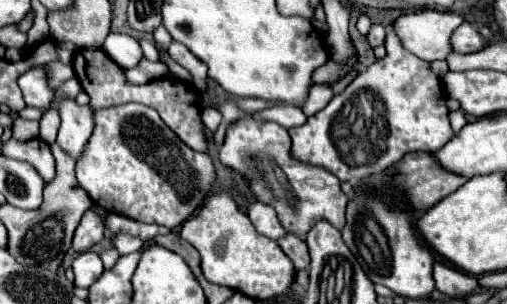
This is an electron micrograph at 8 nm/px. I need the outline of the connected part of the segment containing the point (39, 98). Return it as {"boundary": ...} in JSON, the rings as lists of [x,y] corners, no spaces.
{"boundary":[[[37,66],[35,70],[29,70],[29,72],[21,74],[19,80],[17,80],[17,84],[19,84],[21,92],[23,92],[23,98],[25,98],[25,102],[29,106],[37,106],[37,108],[49,106],[51,92],[47,90],[49,86],[45,84],[47,78],[45,78],[45,70],[43,68],[45,66]]]}

